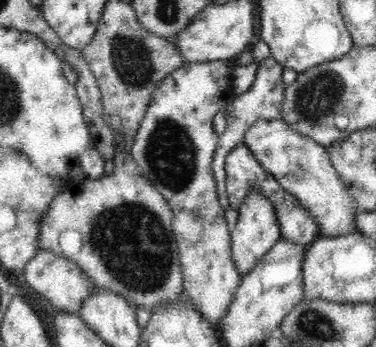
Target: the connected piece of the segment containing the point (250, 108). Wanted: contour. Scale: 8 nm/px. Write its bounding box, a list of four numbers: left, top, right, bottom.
[212,56,286,212]

